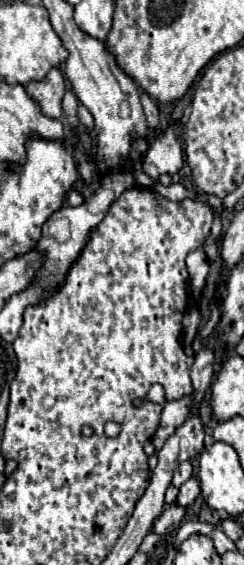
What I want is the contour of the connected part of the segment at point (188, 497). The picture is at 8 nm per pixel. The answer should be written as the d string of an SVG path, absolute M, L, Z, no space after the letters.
M191 477L189 481L185 481L179 489L179 497L177 497L177 503L183 503L185 507L193 505L193 501L197 499L199 495L199 481L195 477Z

